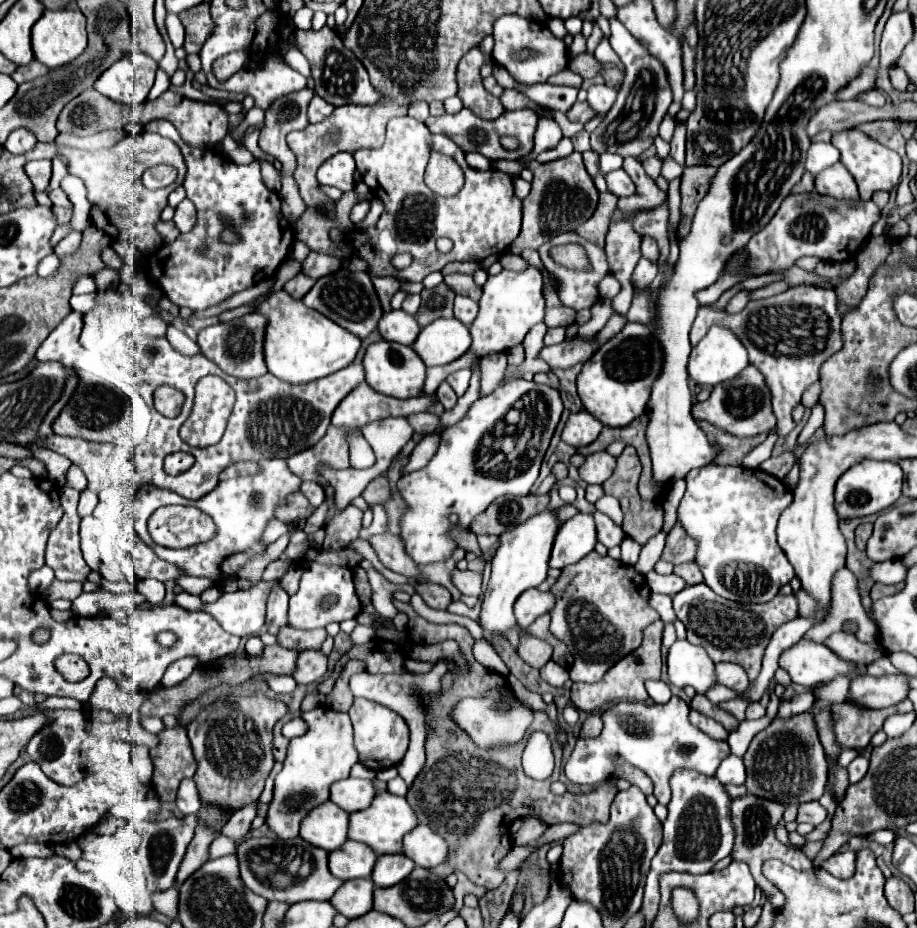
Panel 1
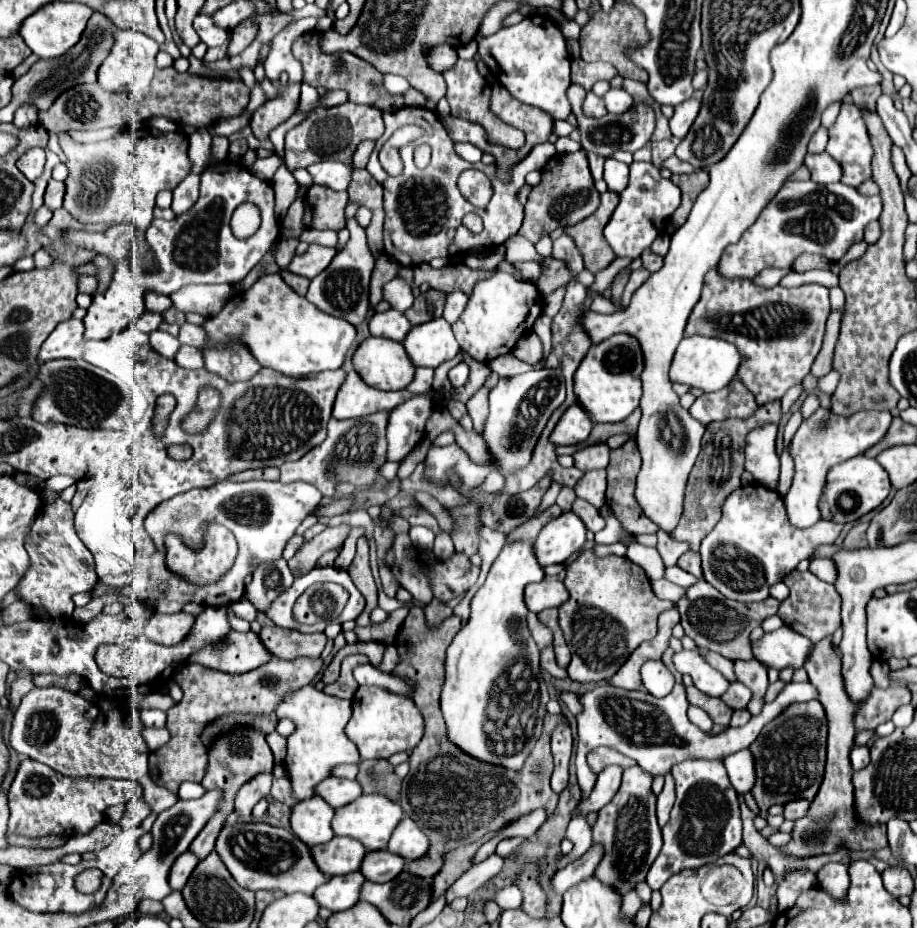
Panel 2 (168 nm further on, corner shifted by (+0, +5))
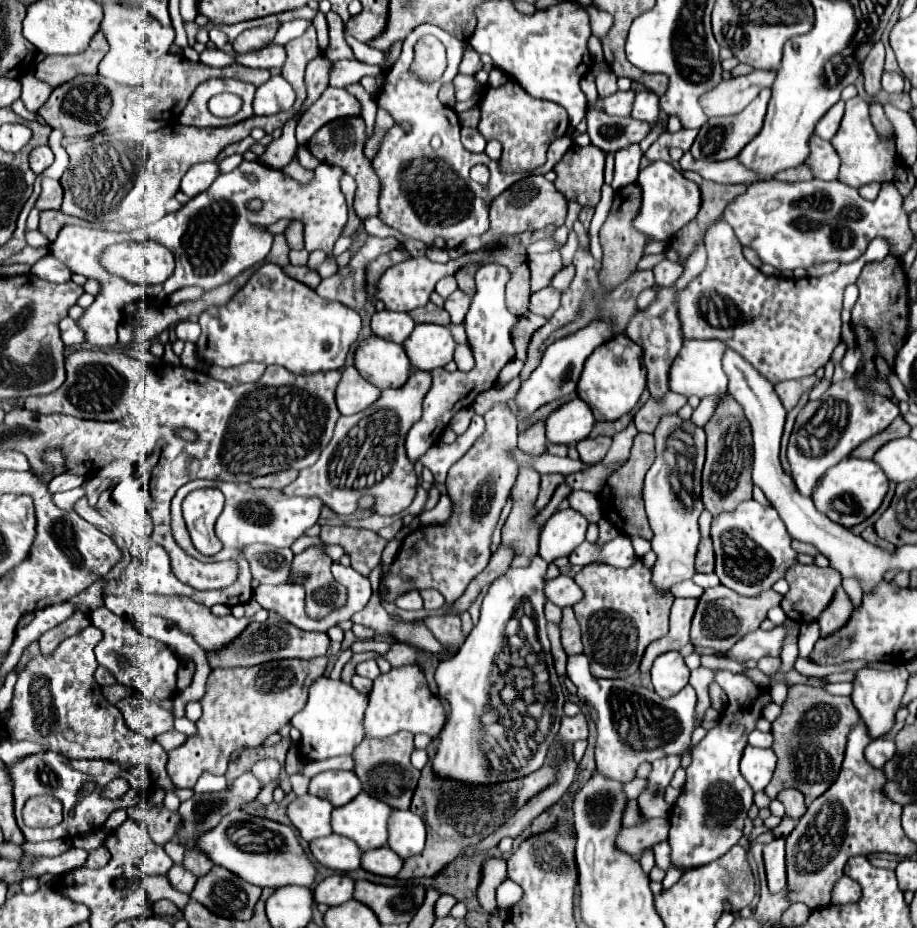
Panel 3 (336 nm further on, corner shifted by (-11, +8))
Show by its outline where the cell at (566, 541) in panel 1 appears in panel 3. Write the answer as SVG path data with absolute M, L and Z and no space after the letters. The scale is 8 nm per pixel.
M571 508L555 512L541 528L539 556L547 562L569 556L571 550L585 540L585 530L587 520L579 512Z

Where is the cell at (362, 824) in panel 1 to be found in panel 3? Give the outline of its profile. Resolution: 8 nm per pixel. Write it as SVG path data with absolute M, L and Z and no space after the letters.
M361 792L331 814L335 834L351 838L361 850L373 850L387 844L387 818L391 808L373 796Z

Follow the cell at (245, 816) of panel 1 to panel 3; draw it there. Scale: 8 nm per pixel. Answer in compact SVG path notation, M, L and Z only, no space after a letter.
M261 758L253 764L251 772L263 782L263 784L269 784L271 780L275 780L279 774L281 774L281 764L277 758Z

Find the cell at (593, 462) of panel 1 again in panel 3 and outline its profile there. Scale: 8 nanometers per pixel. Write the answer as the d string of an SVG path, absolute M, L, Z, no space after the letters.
M597 436L597 438L587 438L577 442L577 450L579 450L579 458L585 464L597 464L609 450L611 446L611 438L609 436Z

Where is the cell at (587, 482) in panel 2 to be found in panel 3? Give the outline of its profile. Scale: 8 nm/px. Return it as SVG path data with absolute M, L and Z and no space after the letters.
M631 420L631 424L623 432L617 432L613 436L613 444L611 444L611 448L609 448L603 464L613 464L613 462L619 462L619 460L627 460L635 436L637 436L637 428L635 428L635 424Z

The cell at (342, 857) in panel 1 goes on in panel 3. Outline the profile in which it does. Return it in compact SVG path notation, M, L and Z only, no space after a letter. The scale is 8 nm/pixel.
M331 834L327 838L313 840L309 844L311 854L319 864L337 872L351 872L361 866L361 850L349 838Z

